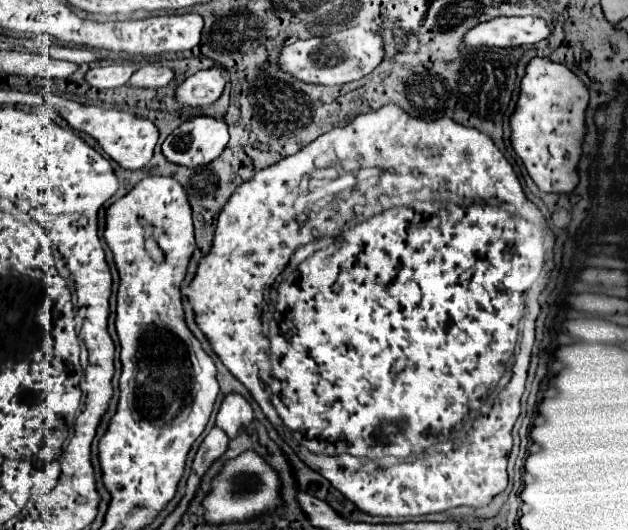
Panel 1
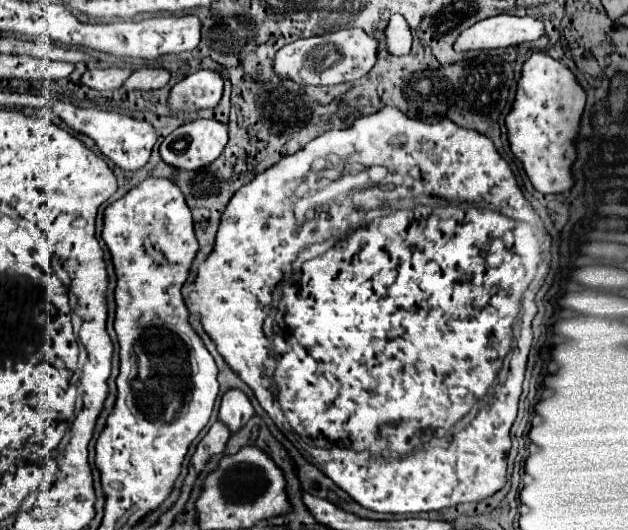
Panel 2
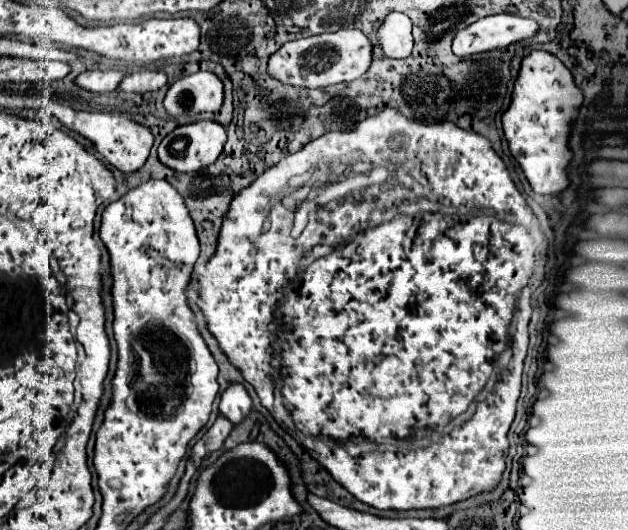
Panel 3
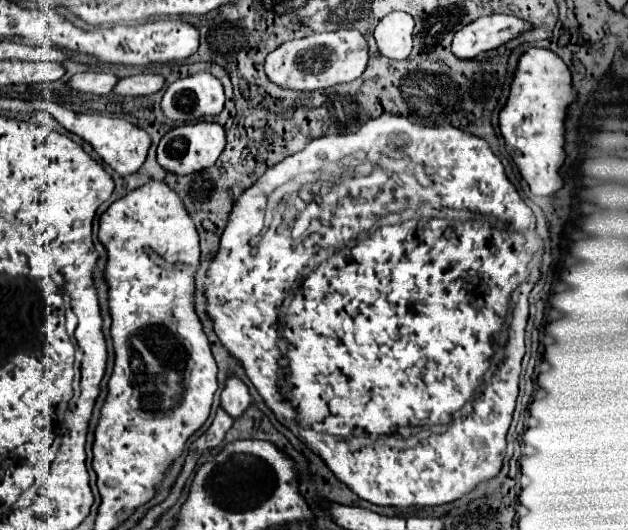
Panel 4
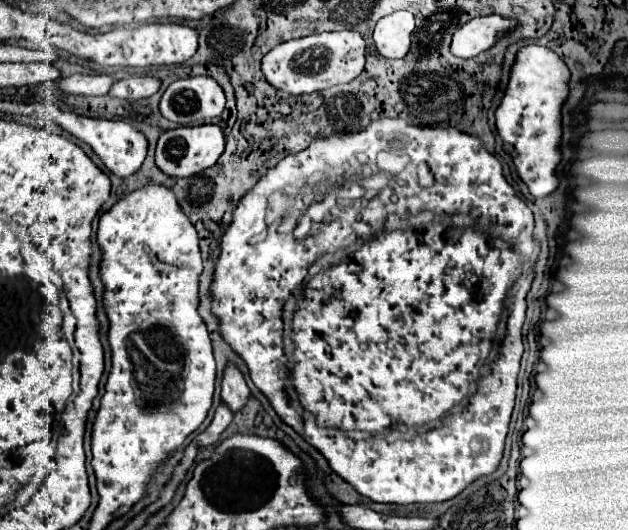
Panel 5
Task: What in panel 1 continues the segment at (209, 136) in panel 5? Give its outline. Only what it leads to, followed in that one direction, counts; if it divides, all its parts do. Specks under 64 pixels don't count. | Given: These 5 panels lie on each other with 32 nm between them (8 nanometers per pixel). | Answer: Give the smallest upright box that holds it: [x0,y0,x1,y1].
[162,116,228,168]

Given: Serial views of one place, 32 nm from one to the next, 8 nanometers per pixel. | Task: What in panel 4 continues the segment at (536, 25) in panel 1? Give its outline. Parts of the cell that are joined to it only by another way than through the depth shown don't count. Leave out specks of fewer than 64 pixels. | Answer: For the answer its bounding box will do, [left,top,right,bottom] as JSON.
[452,14,532,58]

